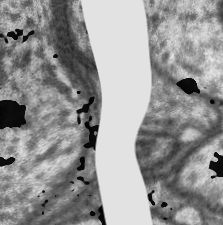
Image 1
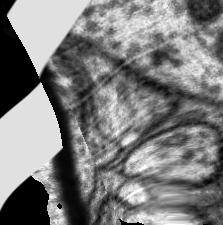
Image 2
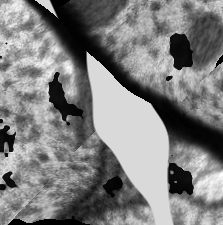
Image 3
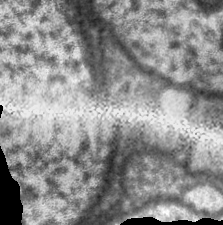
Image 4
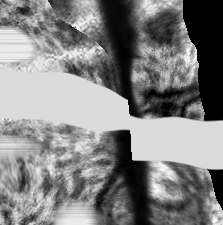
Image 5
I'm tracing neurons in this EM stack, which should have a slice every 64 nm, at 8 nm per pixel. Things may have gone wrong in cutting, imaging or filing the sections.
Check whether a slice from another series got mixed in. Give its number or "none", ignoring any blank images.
none

